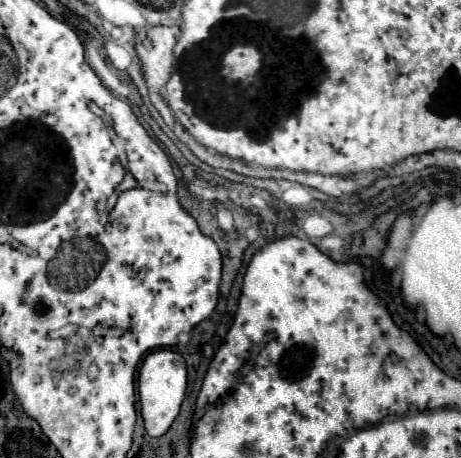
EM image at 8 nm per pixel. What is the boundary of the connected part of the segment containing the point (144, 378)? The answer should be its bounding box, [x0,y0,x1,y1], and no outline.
[139,349,187,437]

